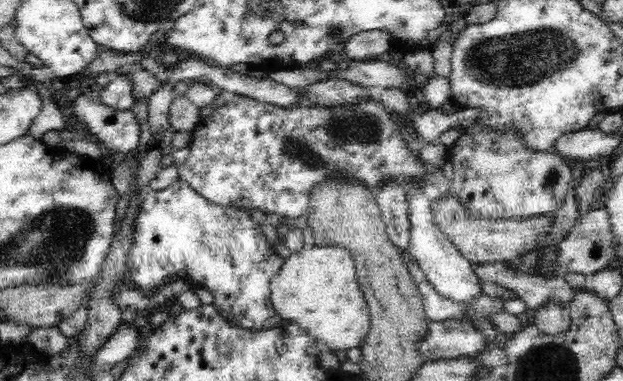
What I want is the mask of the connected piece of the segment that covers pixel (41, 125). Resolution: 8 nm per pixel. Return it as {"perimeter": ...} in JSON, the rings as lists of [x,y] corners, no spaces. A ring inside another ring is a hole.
{"perimeter":[[[40,82],[37,83],[40,88],[41,97],[43,99],[42,111],[34,117],[30,124],[28,134],[32,137],[39,138],[43,133],[48,131],[61,131],[66,125],[66,119],[60,112],[60,109],[56,105],[56,101],[51,98],[52,88],[47,87],[46,84]]]}

